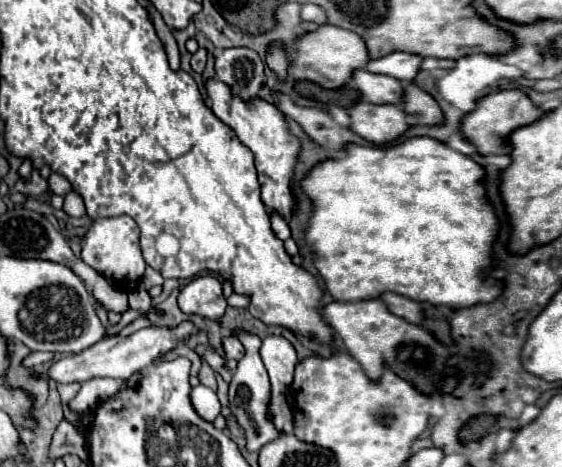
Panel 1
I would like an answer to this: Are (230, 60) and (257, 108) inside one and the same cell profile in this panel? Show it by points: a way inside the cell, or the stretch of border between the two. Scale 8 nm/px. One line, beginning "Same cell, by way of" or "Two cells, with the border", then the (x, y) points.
Two cells, with the border (215, 77), (229, 85), (232, 88), (232, 93), (242, 97), (242, 99), (248, 100), (261, 95)

